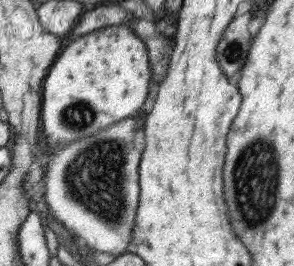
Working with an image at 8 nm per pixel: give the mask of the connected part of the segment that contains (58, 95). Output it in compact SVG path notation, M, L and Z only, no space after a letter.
M125 24L110 25L108 28L94 30L86 36L66 42L42 80L40 120L42 120L43 136L48 135L54 140L56 147L63 146L95 134L96 131L122 118L132 117L144 102L144 92L148 92L149 80L151 80L151 71L146 46Z

